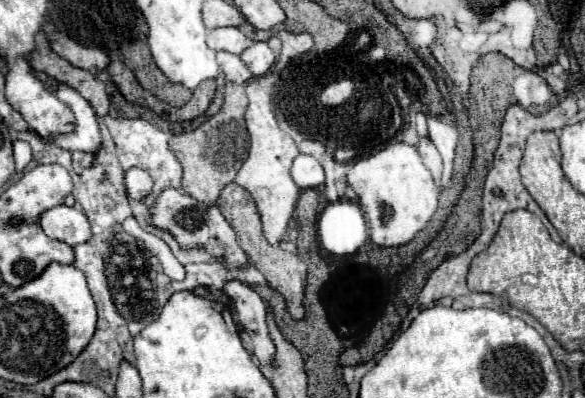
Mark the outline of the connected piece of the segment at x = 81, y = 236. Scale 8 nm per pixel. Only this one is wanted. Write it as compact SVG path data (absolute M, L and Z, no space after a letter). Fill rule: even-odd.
M65 204L45 210L45 214L39 216L39 226L49 238L67 242L69 246L87 242L91 238L91 226L85 214Z

